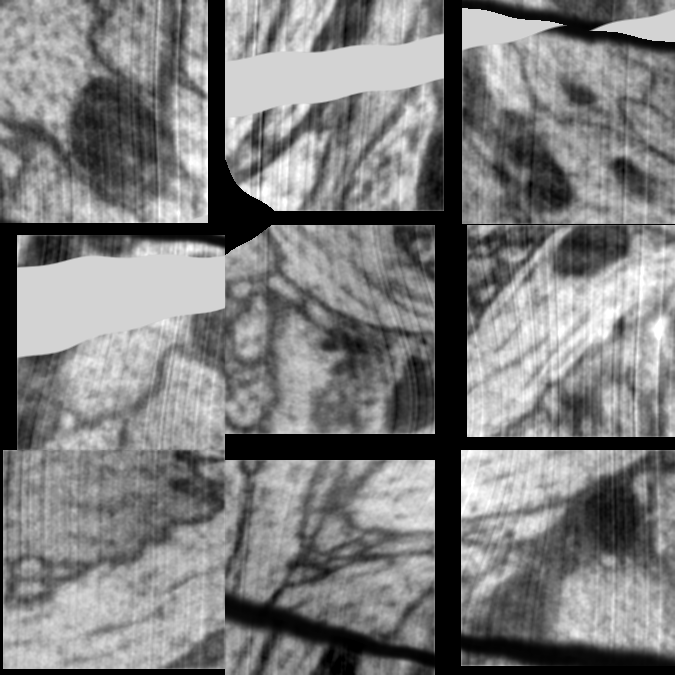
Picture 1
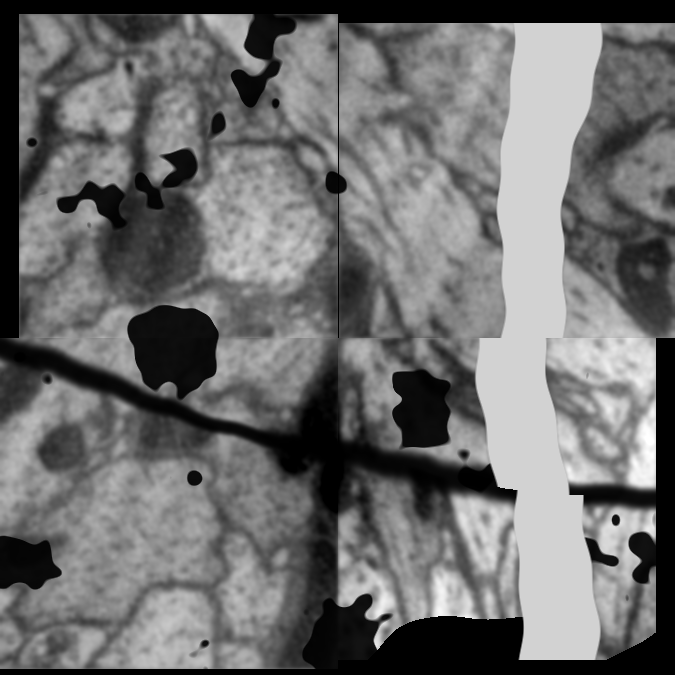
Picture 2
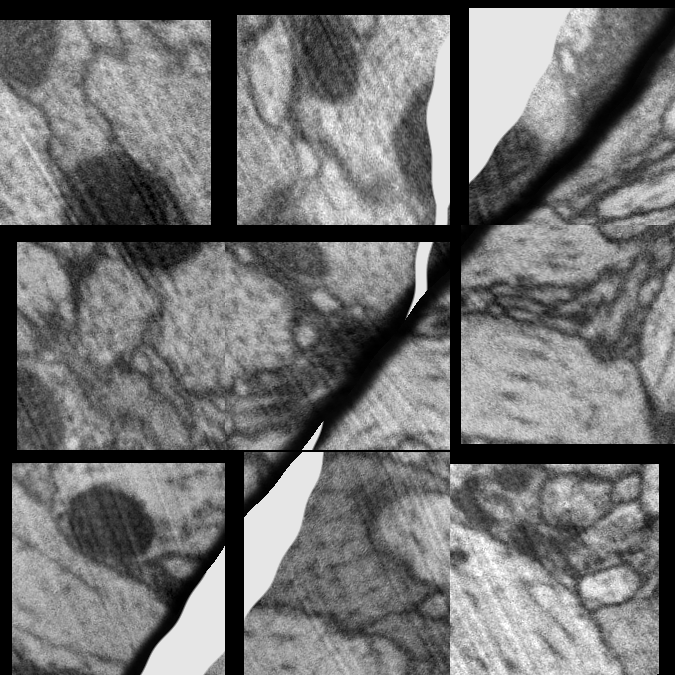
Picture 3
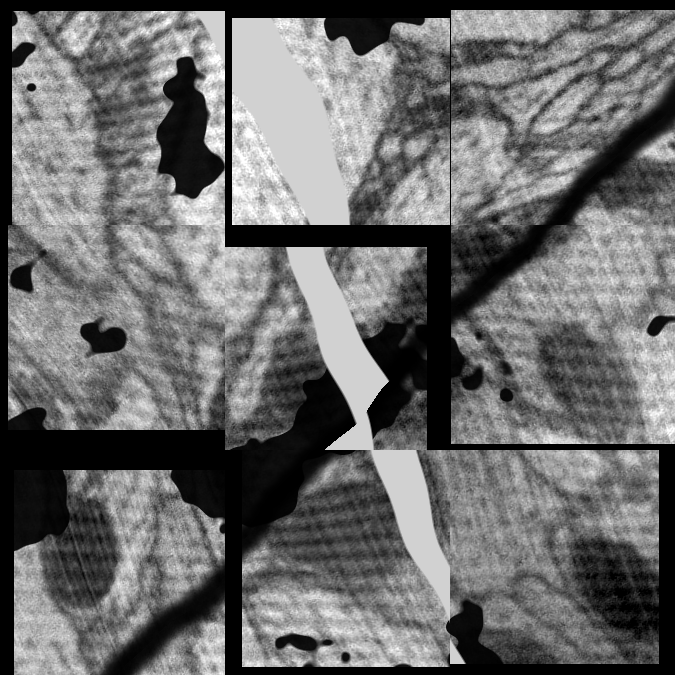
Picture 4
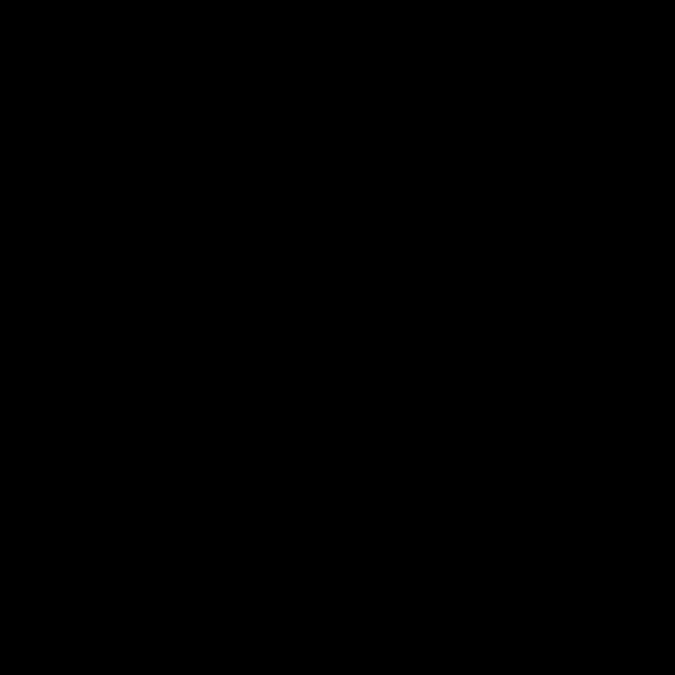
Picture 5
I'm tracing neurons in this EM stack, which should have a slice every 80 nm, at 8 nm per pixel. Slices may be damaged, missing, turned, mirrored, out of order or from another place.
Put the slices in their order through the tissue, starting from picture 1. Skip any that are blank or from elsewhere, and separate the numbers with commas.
1, 2, 3, 4

